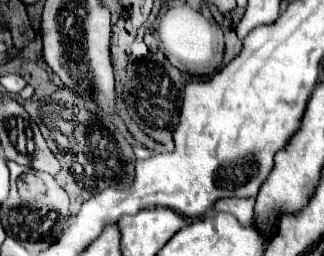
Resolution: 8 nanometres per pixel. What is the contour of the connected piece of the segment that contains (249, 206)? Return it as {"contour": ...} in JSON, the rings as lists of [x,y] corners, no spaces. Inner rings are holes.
{"contour":[[[219,198],[213,206],[217,212],[229,212],[239,218],[241,224],[249,224],[253,218],[255,198]]]}

